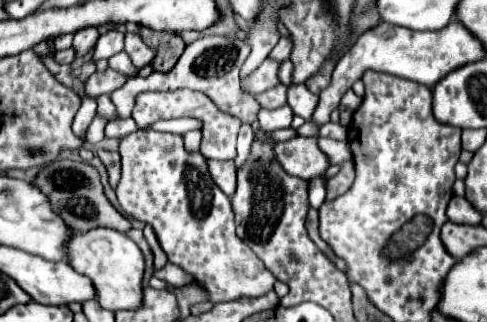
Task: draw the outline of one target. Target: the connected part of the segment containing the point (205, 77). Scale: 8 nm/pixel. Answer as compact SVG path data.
M201 37L185 47L183 55L179 57L177 65L169 73L151 73L149 77L135 77L129 79L121 89L113 91L111 99L119 111L119 115L125 119L131 115L131 109L135 105L135 97L143 91L173 91L173 89L193 89L205 93L221 111L229 115L239 115L239 103L241 103L241 115L237 117L241 123L253 125L257 121L259 103L255 99L245 99L240 86L240 69L249 55L249 45L243 39L237 37Z

